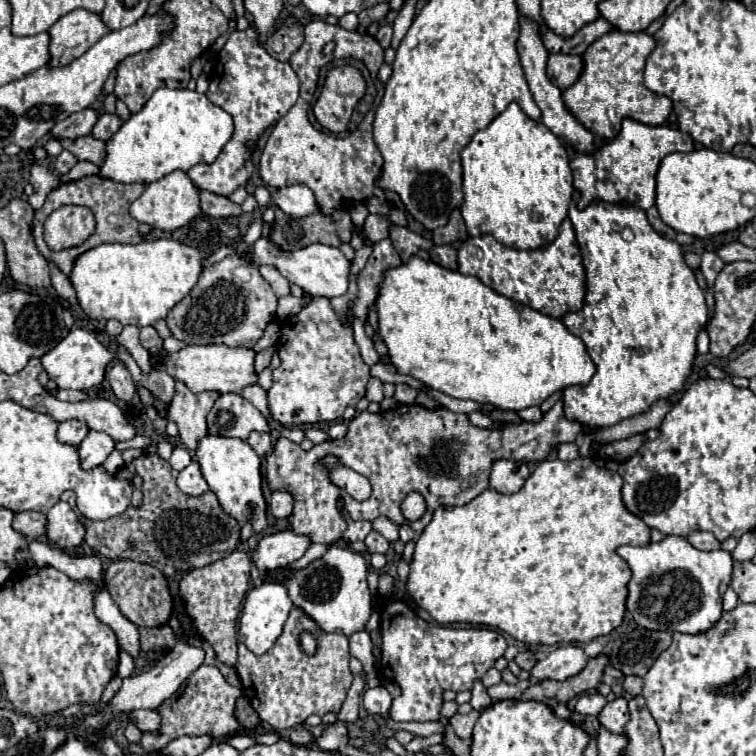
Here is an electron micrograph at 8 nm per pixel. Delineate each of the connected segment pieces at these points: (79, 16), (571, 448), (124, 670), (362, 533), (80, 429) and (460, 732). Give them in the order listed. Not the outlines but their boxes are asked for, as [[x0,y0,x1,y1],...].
[[49,10,109,66],[559,442,579,460],[117,650,133,678],[343,520,371,542],[57,420,89,448],[451,712,479,740]]

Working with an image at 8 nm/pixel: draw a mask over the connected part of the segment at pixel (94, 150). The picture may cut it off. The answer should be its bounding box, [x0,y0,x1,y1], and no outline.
[59,134,105,166]

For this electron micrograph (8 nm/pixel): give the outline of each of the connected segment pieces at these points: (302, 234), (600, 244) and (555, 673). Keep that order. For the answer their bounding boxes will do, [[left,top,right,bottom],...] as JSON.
[[271,206,353,250],[563,196,709,430],[529,644,589,680]]

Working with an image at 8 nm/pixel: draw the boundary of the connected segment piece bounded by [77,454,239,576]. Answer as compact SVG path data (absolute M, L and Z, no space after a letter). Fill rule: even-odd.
M141 454L131 464L125 464L121 470L117 470L115 476L127 482L131 482L133 476L141 476L143 500L141 506L129 506L123 514L117 514L115 518L103 522L91 522L87 518L81 518L81 514L77 512L79 520L87 528L87 546L93 548L101 558L133 558L151 564L171 576L173 572L189 572L193 568L221 560L239 544L239 524L221 510L215 494L211 490L203 496L183 494L175 484L177 472L169 466L167 460L159 458L157 454Z

